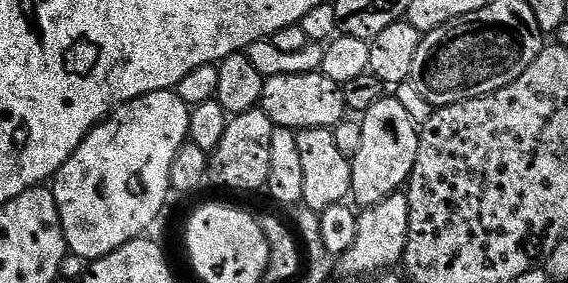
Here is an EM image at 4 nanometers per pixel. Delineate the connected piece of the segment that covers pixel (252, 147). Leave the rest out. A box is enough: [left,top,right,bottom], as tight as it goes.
[210,108,276,191]

